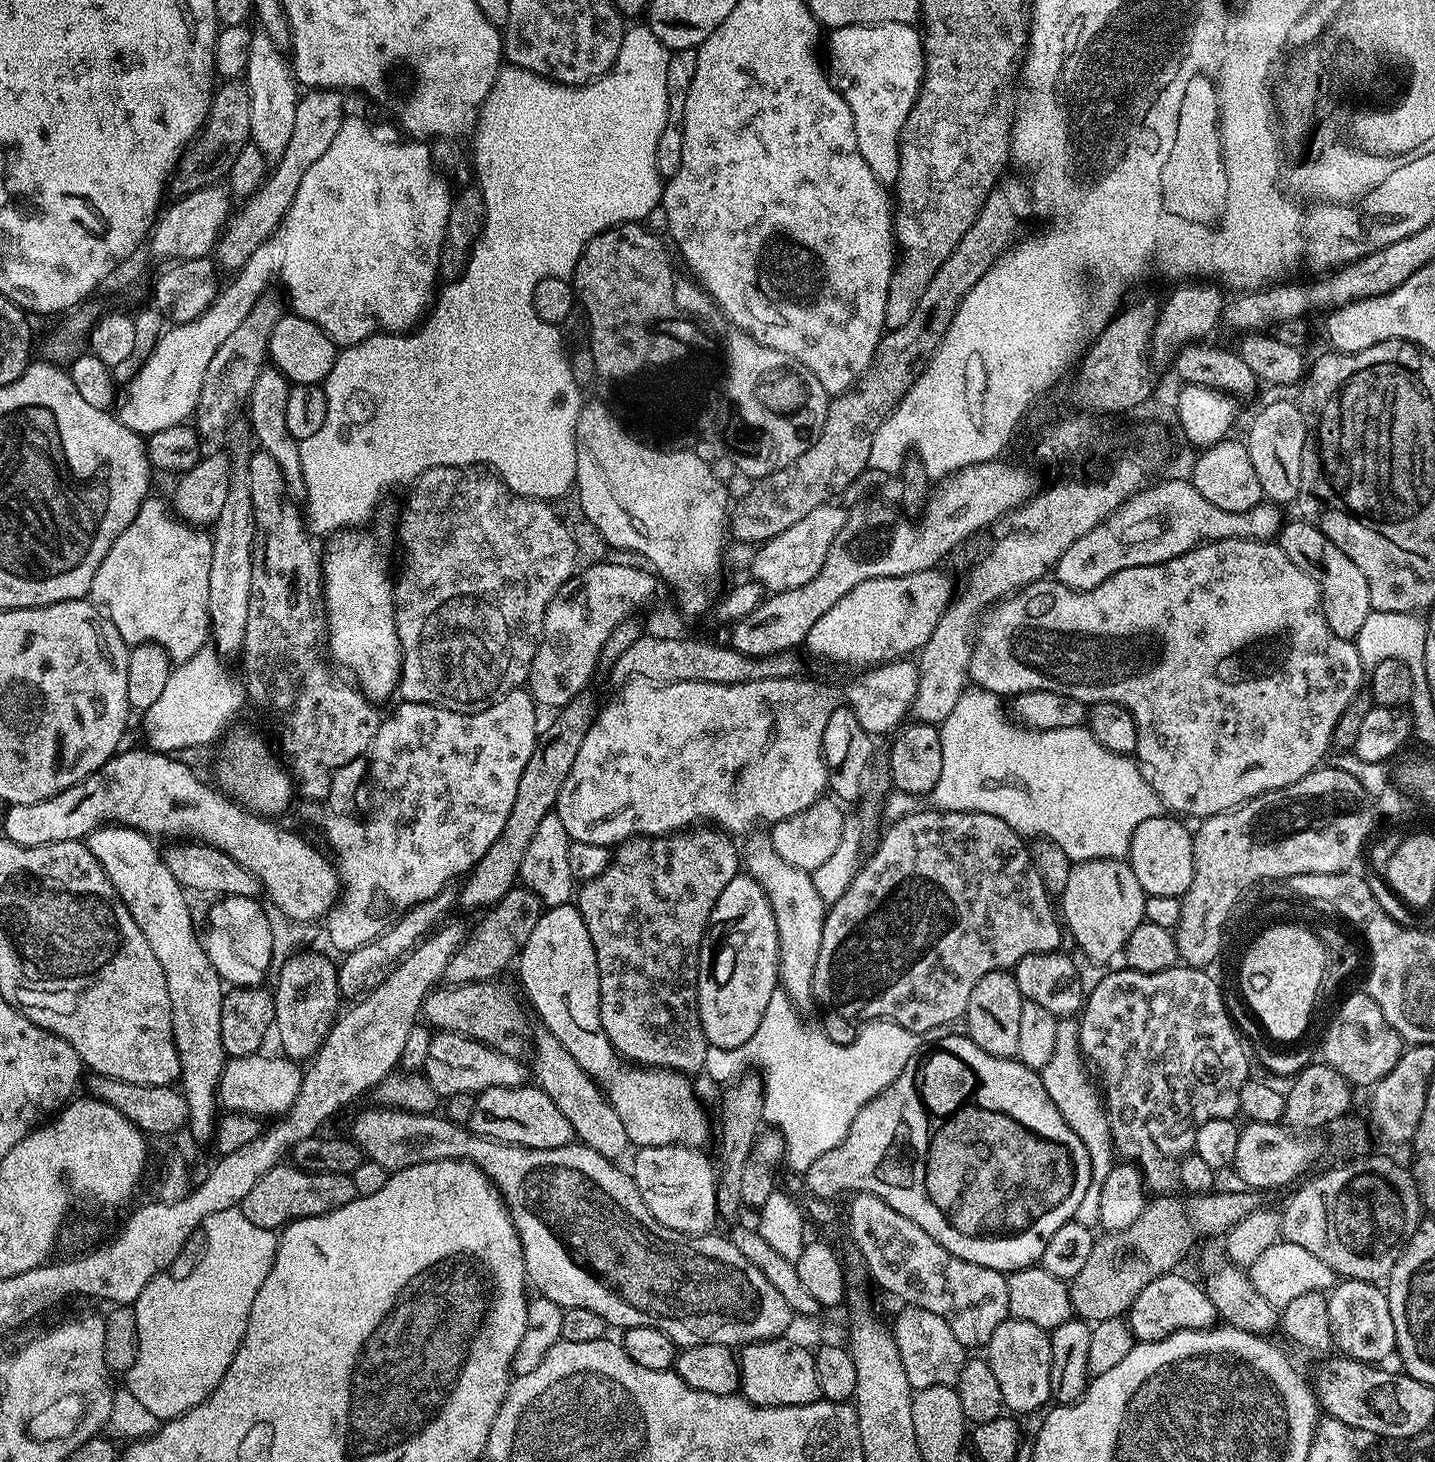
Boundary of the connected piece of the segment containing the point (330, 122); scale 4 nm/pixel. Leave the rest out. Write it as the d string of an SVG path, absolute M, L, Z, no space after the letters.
M318 88L305 91L297 99L294 130L290 134L290 142L286 142L282 158L275 161L274 167L265 175L264 183L241 203L244 205L227 217L226 227L216 239L215 263L219 267L221 264L228 274L235 274L242 266L246 266L250 254L254 254L254 250L266 243L268 237L279 228L288 213L288 207L294 202L294 194L298 194L298 186L302 186L306 170L310 170L310 166L314 166L314 162L326 154L330 142L334 142L334 134L338 134L346 119L344 100L340 96L343 95L339 91Z

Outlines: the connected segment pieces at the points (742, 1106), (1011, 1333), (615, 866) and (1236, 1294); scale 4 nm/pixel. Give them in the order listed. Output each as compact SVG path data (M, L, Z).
M745 1074L740 1077L737 1086L728 1091L720 1108L720 1164L718 1160L716 1168L716 1212L723 1223L734 1219L744 1206L741 1202L742 1175L746 1158L752 1153L752 1143L762 1131L764 1081L759 1075Z
M1011 1318L1003 1320L994 1330L986 1345L986 1359L994 1378L1002 1390L1004 1407L1012 1412L1036 1412L1044 1403L1052 1400L1050 1390L1050 1342L1051 1335L1034 1322L1022 1322Z
M693 826L683 832L674 832L670 836L634 836L625 840L611 853L606 870L593 880L585 880L578 888L578 907L586 922L586 930L590 930L590 942L594 942L594 954L598 958L598 974L600 975L600 1017L602 1030L606 1030L606 1038L619 1052L625 1061L645 1068L667 1068L669 1072L681 1074L703 1073L706 1062L706 1050L709 1042L702 1030L702 1022L698 1014L696 987L698 986L698 966L700 965L700 947L704 934L708 931L708 919L722 895L730 878L734 878L742 868L742 852L729 833L721 832L712 826Z
M1204 1242L1200 1248L1200 1276L1199 1283L1204 1293L1214 1302L1214 1310L1217 1317L1223 1323L1231 1324L1232 1327L1257 1334L1268 1334L1272 1327L1279 1325L1282 1320L1281 1313L1258 1290L1254 1290L1254 1284L1250 1282L1247 1271L1229 1260L1224 1252L1224 1245L1220 1242Z

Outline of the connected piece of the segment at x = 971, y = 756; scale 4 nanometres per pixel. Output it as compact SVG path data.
M975 686L969 687L962 694L962 698L958 698L958 703L954 706L954 710L950 710L950 718L946 718L939 725L940 737L942 738L942 775L938 778L938 786L934 786L934 790L930 794L930 800L933 800L936 803L933 805L942 812L994 814L994 818L1002 818L1002 822L1006 822L1006 826L1010 826L1019 836L1025 838L1045 836L1048 840L1031 841L1032 861L1042 878L1042 882L1048 887L1049 893L1059 894L1063 892L1066 886L1066 878L1070 878L1073 862L1097 860L1098 858L1119 860L1127 857L1128 847L1132 841L1134 830L1138 830L1138 822L1161 815L1162 805L1158 794L1154 794L1154 790L1146 782L1146 778L1142 778L1140 766L1135 759L1132 756L1114 754L1110 750L1106 750L1106 746L1102 746L1094 738L1092 732L1088 731L1087 727L1081 726L1079 728L1067 728L1066 730L1038 730L1037 728L1017 726L1010 719L1005 705L1003 708L1000 704L1003 704L1001 697L994 695L993 692L985 692L984 689Z

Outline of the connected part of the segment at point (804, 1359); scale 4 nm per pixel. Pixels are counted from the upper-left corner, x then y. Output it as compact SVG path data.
M785 1338L759 1340L743 1345L738 1352L740 1366L739 1391L744 1399L760 1408L802 1406L821 1399L818 1370L814 1370L815 1355L809 1349L796 1346Z

